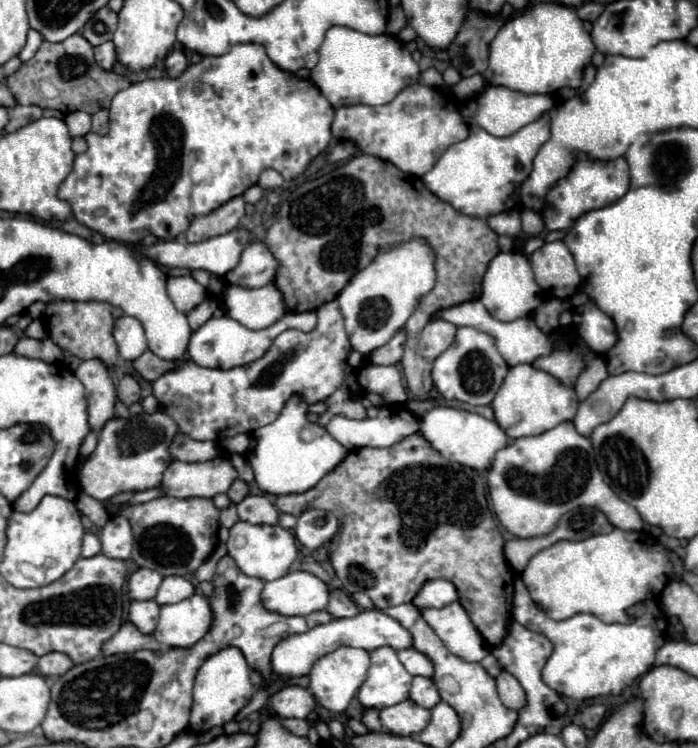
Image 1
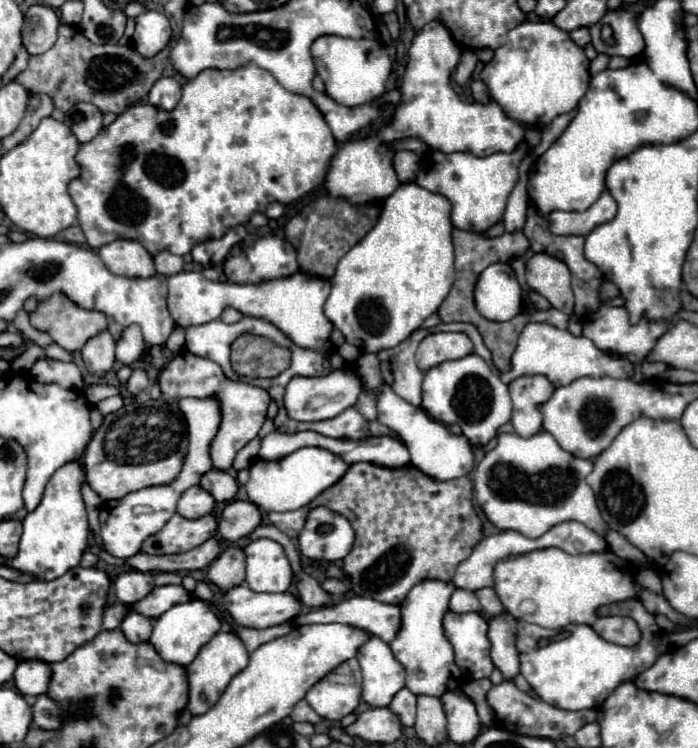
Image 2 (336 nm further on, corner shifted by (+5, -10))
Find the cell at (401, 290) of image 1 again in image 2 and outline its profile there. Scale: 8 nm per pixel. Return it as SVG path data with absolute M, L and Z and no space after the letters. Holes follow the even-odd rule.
M413 182L401 184L383 204L379 222L337 264L325 316L361 352L399 346L429 318L449 294L453 270L451 204Z

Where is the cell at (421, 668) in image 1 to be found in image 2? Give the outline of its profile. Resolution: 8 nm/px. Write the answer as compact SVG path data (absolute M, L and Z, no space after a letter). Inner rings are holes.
M423 580L413 586L401 604L401 630L389 644L395 658L407 672L407 688L413 694L441 696L461 684L461 670L453 662L453 650L443 634L443 614L449 610L449 598L455 592L453 582Z

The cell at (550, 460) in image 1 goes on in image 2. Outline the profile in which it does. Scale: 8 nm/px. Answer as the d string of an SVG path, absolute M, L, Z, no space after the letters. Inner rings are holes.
M541 430L531 438L499 434L497 446L485 454L470 477L474 500L487 519L501 530L515 530L527 538L539 538L559 522L577 520L599 536L605 536L609 532L607 522L603 522L595 506L595 494L585 482L591 470L591 460L565 452L551 434Z

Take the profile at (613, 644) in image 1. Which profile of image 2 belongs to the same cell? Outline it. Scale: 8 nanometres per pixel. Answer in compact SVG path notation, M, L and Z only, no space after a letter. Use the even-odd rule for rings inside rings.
M637 598L617 602L598 609L601 616L629 616L637 622L641 630L641 640L637 646L619 646L603 640L591 626L567 626L563 630L547 630L535 624L519 622L517 624L517 650L521 656L521 674L531 684L533 692L551 706L563 710L585 710L599 708L605 698L627 680L633 680L637 674L653 666L655 658L669 648L667 636L657 628L653 614L649 614ZM555 638L555 642L545 648L537 648L537 640Z

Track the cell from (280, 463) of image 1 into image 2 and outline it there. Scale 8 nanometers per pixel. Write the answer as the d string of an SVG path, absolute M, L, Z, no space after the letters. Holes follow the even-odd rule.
M305 446L291 452L279 460L261 460L257 458L249 466L249 482L245 484L247 496L265 512L287 512L307 506L313 498L317 498L327 486L333 486L345 472L347 464L329 450Z

